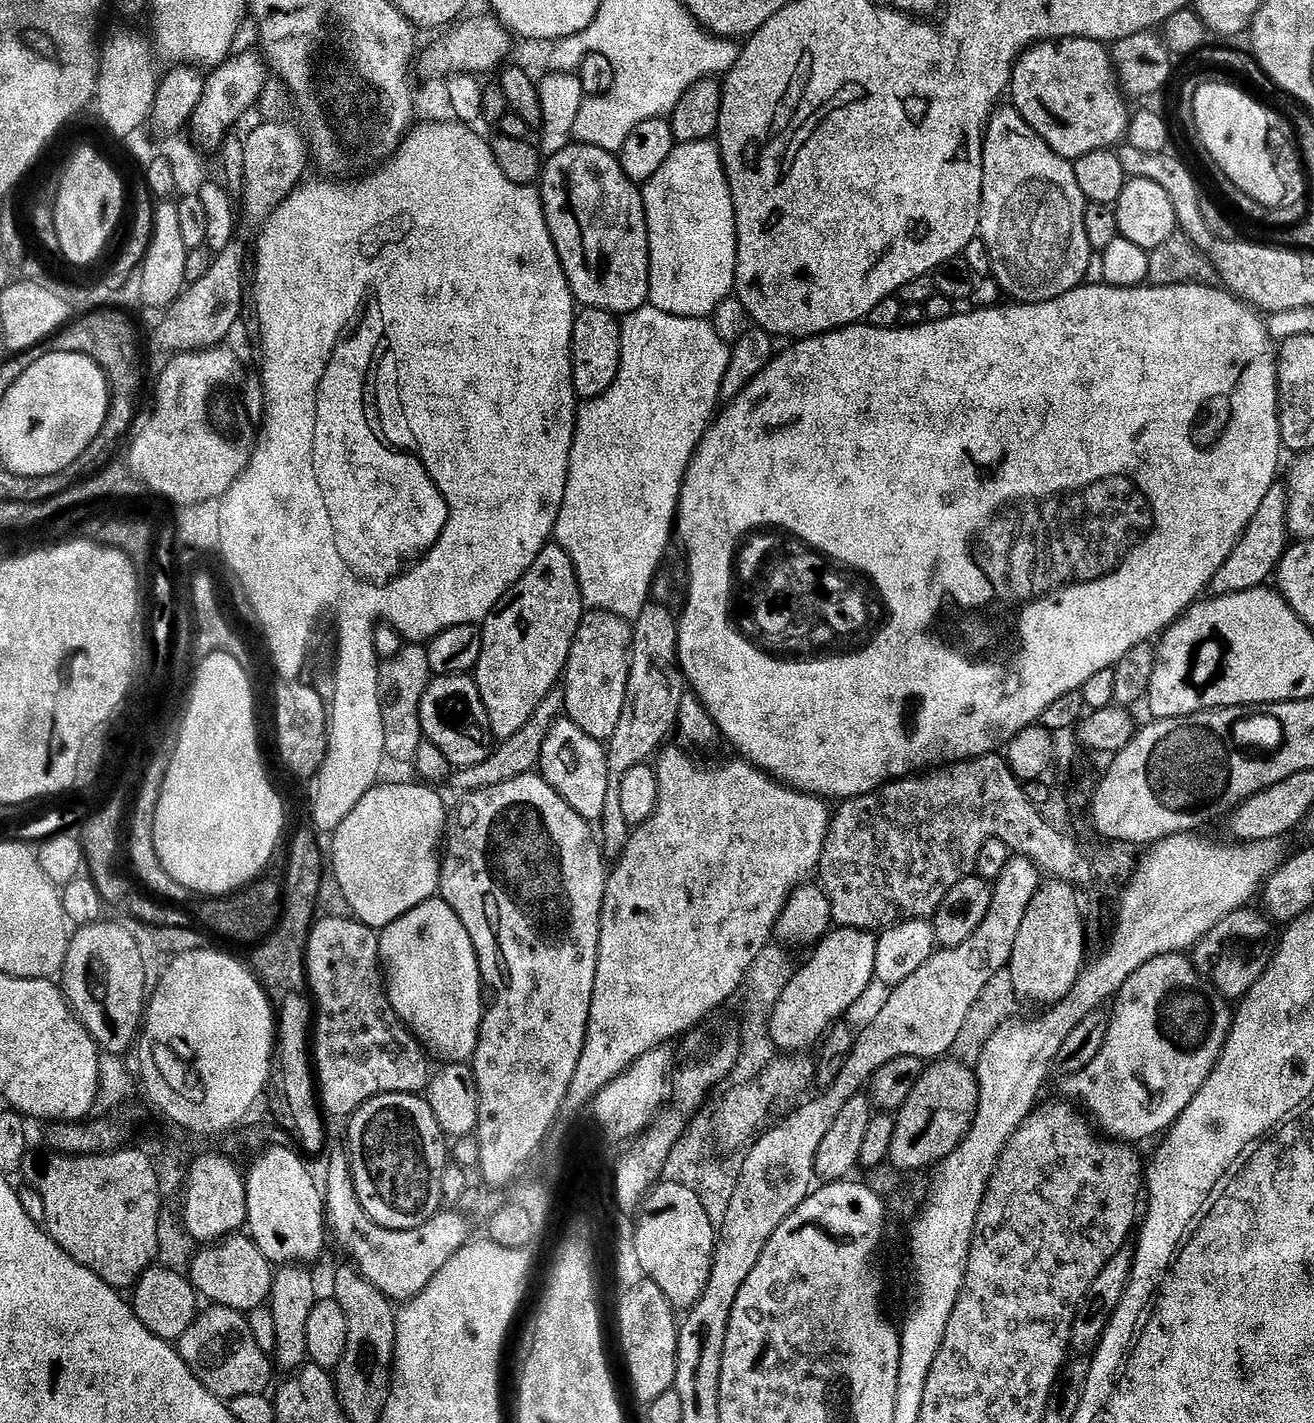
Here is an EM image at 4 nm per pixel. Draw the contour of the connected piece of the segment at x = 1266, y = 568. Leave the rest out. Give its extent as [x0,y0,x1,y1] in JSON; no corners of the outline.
[1215,486,1284,592]

